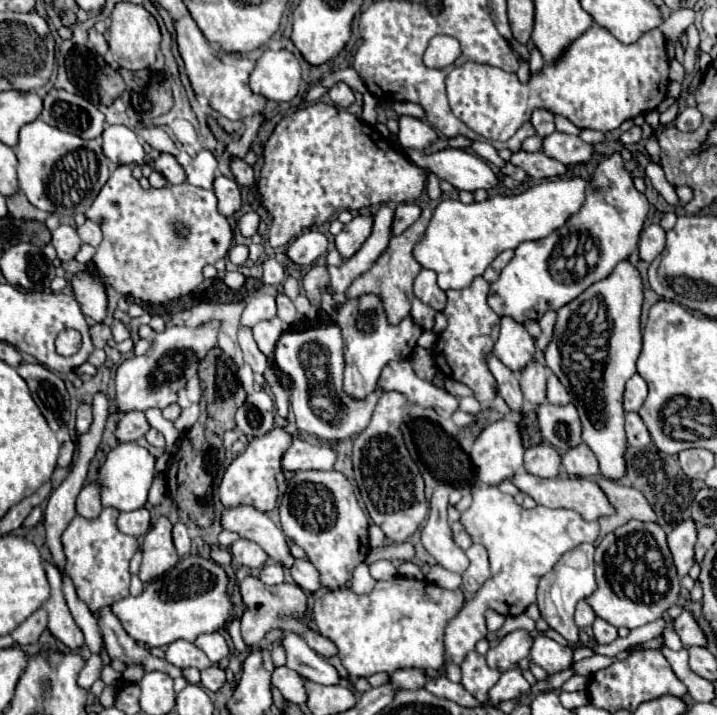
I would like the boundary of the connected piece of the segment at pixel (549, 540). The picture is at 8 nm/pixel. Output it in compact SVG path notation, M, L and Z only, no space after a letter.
M475 485L473 487L473 503L471 507L461 515L461 523L465 525L467 533L473 537L475 543L481 543L487 547L489 561L491 561L491 577L485 581L485 585L475 593L471 601L463 605L459 615L449 621L445 629L445 649L447 649L447 663L457 663L465 659L469 651L475 649L475 643L479 639L485 639L487 627L485 627L485 611L495 609L501 615L521 615L531 603L535 603L537 595L537 583L539 579L553 569L553 565L561 559L561 555L581 543L595 543L599 537L599 523L597 521L585 521L579 513L569 509L547 509L537 505L535 509L523 509L515 503L511 495L501 493L495 485Z

